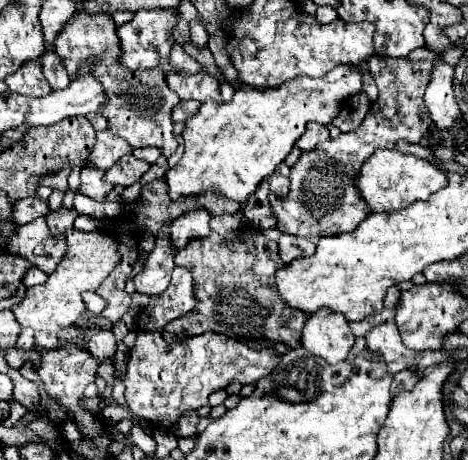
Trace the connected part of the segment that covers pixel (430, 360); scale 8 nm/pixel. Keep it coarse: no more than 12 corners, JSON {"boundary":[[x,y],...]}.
{"boundary":[[395,322],[367,334],[367,350],[391,374],[415,364],[431,366],[451,356],[445,350],[405,348]]}

